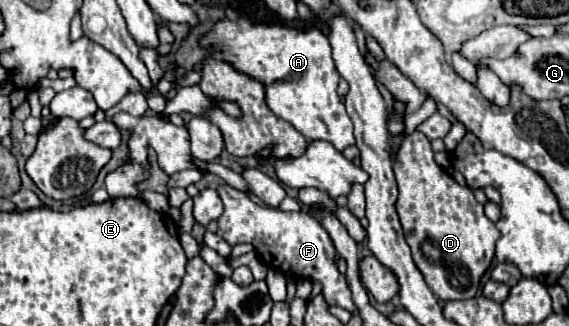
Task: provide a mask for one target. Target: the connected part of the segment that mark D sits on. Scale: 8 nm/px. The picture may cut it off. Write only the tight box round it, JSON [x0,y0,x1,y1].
[394,132,500,300]

